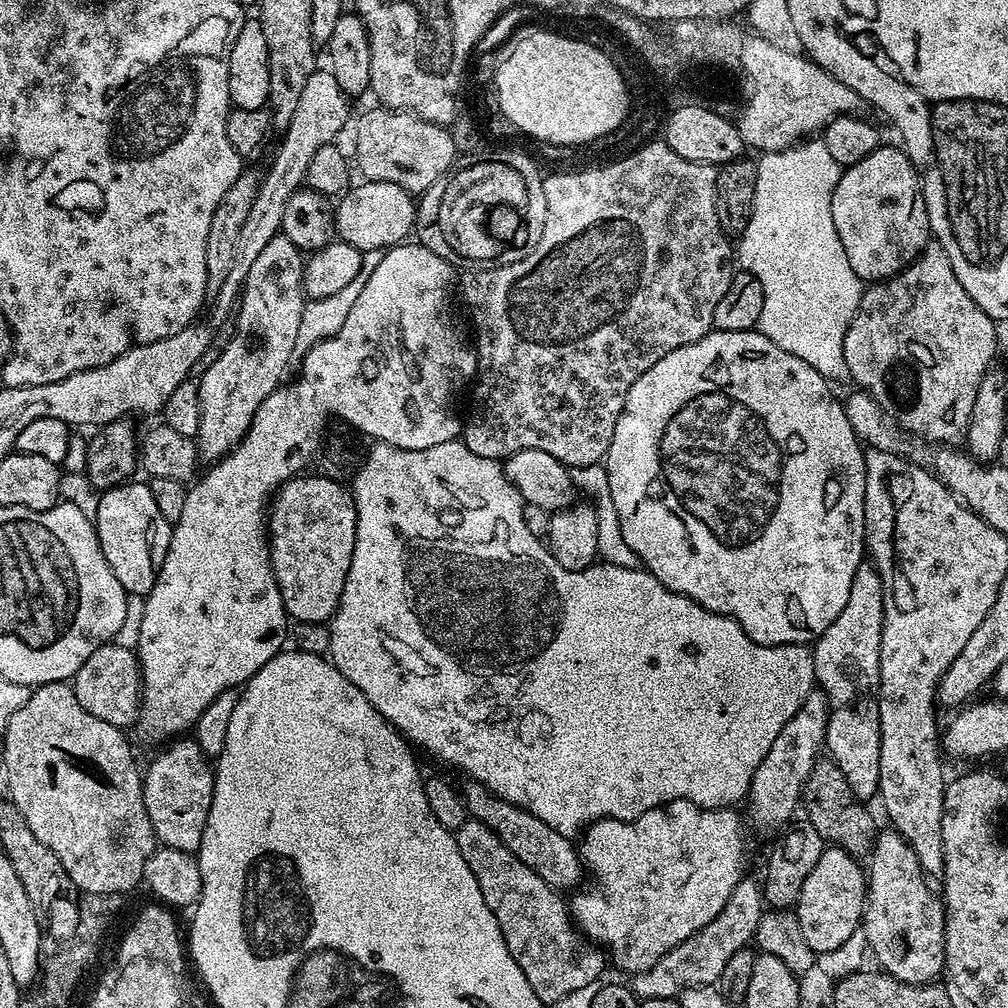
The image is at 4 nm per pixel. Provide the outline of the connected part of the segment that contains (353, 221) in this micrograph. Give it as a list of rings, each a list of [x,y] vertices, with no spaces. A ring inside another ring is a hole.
[[[369,180],[360,182],[360,185],[343,193],[342,199],[335,205],[334,215],[336,218],[335,235],[341,240],[345,240],[350,246],[354,246],[362,254],[369,254],[375,248],[387,250],[397,244],[405,243],[413,235],[416,223],[416,204],[413,197],[402,186],[394,186],[390,182],[378,182]]]

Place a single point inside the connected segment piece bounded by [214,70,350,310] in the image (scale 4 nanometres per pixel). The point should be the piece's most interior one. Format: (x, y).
(323, 109)

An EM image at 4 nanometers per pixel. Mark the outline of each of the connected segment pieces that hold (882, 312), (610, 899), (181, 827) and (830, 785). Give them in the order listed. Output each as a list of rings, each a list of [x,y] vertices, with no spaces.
[[[932,238],[929,239],[923,252],[907,268],[894,276],[889,276],[887,280],[872,282],[865,287],[864,293],[860,296],[858,310],[846,330],[844,339],[844,357],[848,375],[851,383],[856,383],[853,385],[857,389],[867,392],[876,400],[876,405],[884,411],[884,415],[889,421],[897,420],[900,423],[902,431],[909,432],[910,435],[917,436],[920,440],[929,440],[930,443],[936,444],[935,446],[952,446],[955,445],[955,440],[963,441],[967,437],[970,410],[974,410],[974,398],[978,398],[978,386],[994,364],[992,355],[996,352],[996,328],[998,328],[997,321],[986,315],[976,305],[974,298],[970,298],[970,294],[966,294],[966,290],[962,290],[962,282],[958,282],[956,265],[951,251],[941,241]]]
[[[669,800],[668,803],[662,804],[658,808],[646,810],[637,820],[597,820],[595,824],[589,824],[582,833],[584,841],[579,841],[578,851],[580,858],[583,860],[583,867],[589,873],[592,871],[593,878],[600,883],[600,888],[604,892],[582,892],[583,890],[580,890],[572,896],[577,895],[573,900],[570,900],[570,911],[579,931],[585,937],[588,935],[589,938],[587,937],[587,939],[595,942],[601,949],[607,950],[609,953],[612,951],[616,955],[617,966],[622,971],[628,972],[627,974],[650,970],[663,956],[673,953],[680,944],[686,942],[688,938],[718,917],[719,912],[722,911],[727,904],[727,900],[730,899],[731,892],[745,875],[744,824],[740,821],[740,816],[736,811],[735,807],[699,808],[689,800]]]
[[[176,738],[164,747],[168,746],[142,772],[146,814],[150,814],[152,829],[163,847],[196,854],[212,805],[214,768],[195,739]]]
[[[829,757],[817,759],[801,792],[803,803],[808,804],[807,821],[818,830],[818,834],[830,844],[847,849],[856,856],[867,855],[875,843],[876,826],[871,814],[851,795],[841,768]]]

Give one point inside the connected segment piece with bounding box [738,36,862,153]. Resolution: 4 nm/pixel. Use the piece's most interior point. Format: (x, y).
(792, 98)

